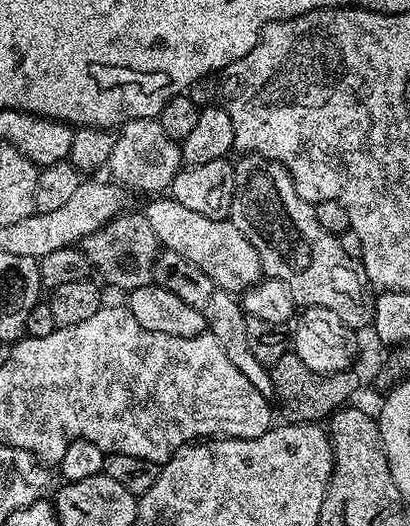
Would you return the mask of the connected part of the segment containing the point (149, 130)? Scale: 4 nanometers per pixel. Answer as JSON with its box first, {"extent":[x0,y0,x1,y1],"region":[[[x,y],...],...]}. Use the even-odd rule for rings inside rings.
{"extent":[108,118,184,196],"region":[[[137,118],[126,122],[114,134],[112,156],[108,163],[109,177],[119,186],[126,187],[127,191],[139,190],[146,196],[158,196],[169,191],[172,180],[178,175],[184,163],[182,147],[158,123],[157,118]]]}

